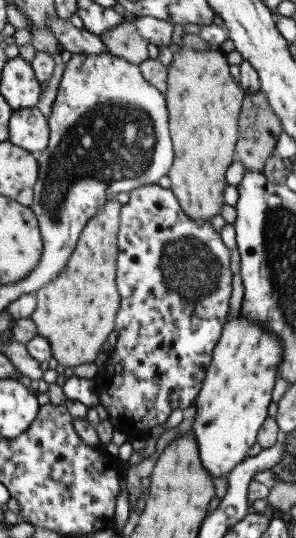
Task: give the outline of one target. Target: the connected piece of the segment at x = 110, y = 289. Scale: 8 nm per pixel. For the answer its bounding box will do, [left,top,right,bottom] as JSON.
[30,198,123,369]

